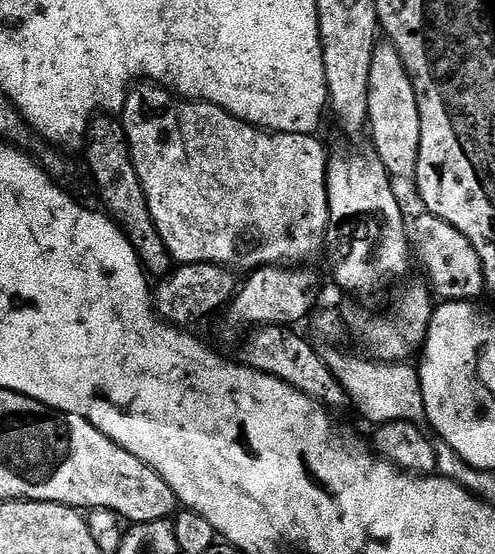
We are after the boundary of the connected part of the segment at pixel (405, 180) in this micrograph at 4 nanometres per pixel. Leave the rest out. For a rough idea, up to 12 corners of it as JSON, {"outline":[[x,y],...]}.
{"outline":[[392,43],[373,50],[368,136],[402,198],[417,192],[419,107]]}

